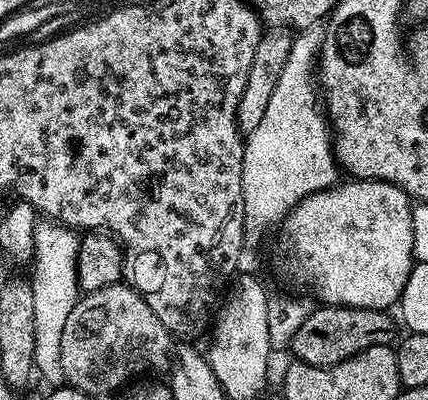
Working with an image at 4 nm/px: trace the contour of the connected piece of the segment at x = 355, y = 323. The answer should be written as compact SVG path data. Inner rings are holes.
M342 305L318 306L296 326L290 336L292 356L311 366L336 365L371 346L391 345L397 327L391 313L380 309L349 308Z

